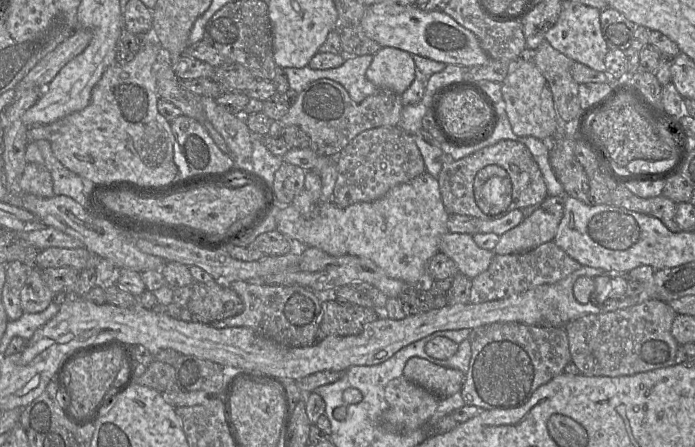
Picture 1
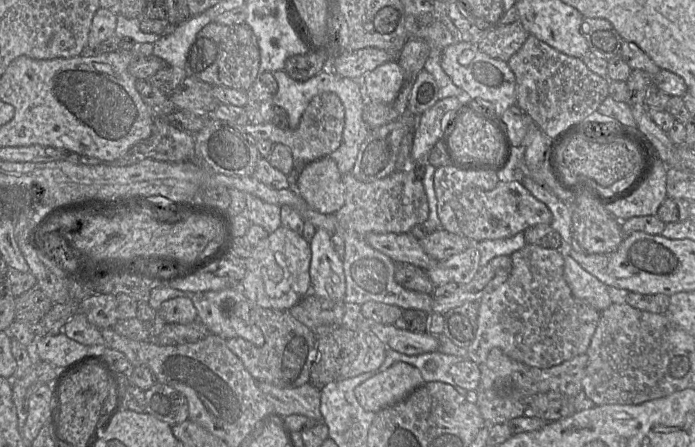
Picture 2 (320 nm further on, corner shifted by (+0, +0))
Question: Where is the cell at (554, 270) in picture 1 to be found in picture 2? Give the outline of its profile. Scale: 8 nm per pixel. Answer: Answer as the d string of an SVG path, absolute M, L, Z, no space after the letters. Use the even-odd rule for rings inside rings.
M527 244L524 248L514 252L511 255L512 270L509 278L490 293L485 294L480 300L480 309L478 315L477 331L473 342L467 347L468 358L474 363L481 365L487 359L492 348L501 349L511 359L536 368L550 368L570 360L580 354L586 354L590 345L593 334L599 323L601 312L589 305L588 303L576 298L564 277L564 256L559 249L548 249L538 245Z

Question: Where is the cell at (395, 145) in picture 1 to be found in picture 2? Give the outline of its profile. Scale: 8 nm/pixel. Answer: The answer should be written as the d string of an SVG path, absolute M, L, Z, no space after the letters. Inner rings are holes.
M399 170L385 178L370 183L358 181L351 172L344 175L346 198L344 205L334 214L336 218L336 231L344 239L345 254L343 268L346 281L344 302L347 304L362 305L367 301L378 301L385 304L396 305L403 310L416 309L426 313L433 313L432 294L408 290L395 280L396 263L388 256L372 248L366 241L368 233L409 233L417 224L428 220L429 206L422 180L419 180L413 170Z

